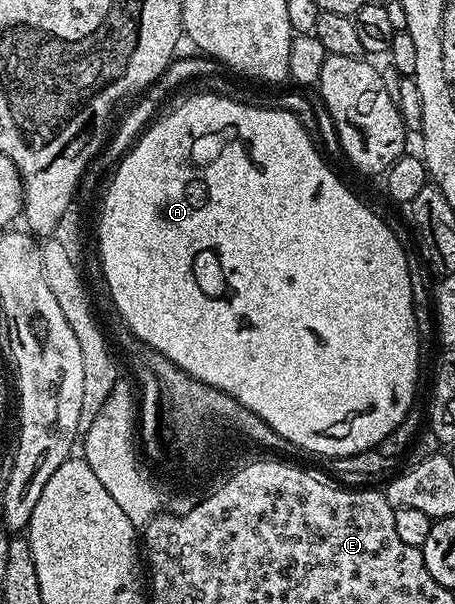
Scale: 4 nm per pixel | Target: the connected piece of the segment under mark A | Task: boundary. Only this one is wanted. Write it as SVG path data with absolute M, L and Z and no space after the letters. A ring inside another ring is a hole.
M199 93L196 97L187 97L172 113L164 112L158 119L147 126L140 134L138 141L115 165L110 174L111 182L107 185L107 194L103 197L103 210L99 213L99 257L103 260L103 277L107 280L107 289L111 292L111 301L119 312L118 320L130 329L137 340L153 348L165 356L166 359L179 364L186 364L199 377L208 377L214 385L233 387L240 403L249 410L256 412L261 419L285 439L292 441L299 451L308 449L311 453L320 453L323 457L342 459L345 455L357 455L361 451L373 448L389 431L398 427L405 419L407 412L416 404L415 384L419 381L419 346L421 340L418 335L417 320L414 318L413 291L410 287L409 253L403 250L399 237L343 182L344 178L327 166L325 159L313 147L313 139L301 127L297 115L280 109L269 109L266 105L253 105L242 99L234 101L231 97L222 97L219 93Z

